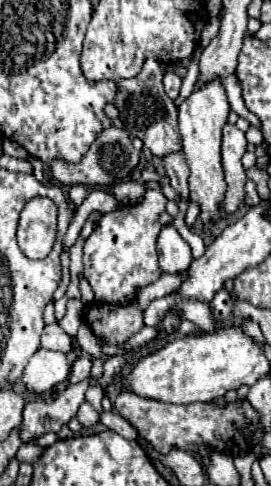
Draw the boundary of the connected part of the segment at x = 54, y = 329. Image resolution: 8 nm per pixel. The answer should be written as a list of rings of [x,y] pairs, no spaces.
[[[51,324],[43,328],[41,344],[49,350],[61,350],[61,352],[73,352],[73,336],[69,336],[59,324]]]

